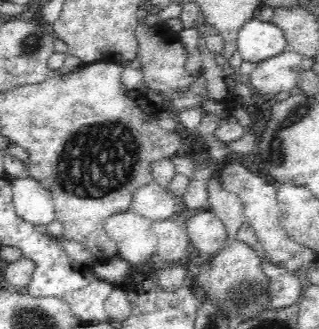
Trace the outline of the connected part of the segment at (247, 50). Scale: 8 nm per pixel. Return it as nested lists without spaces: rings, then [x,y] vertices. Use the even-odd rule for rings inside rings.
[[[250,20],[240,30],[236,46],[244,62],[260,64],[264,60],[284,54],[288,48],[288,38],[286,38],[286,32],[272,22]]]

